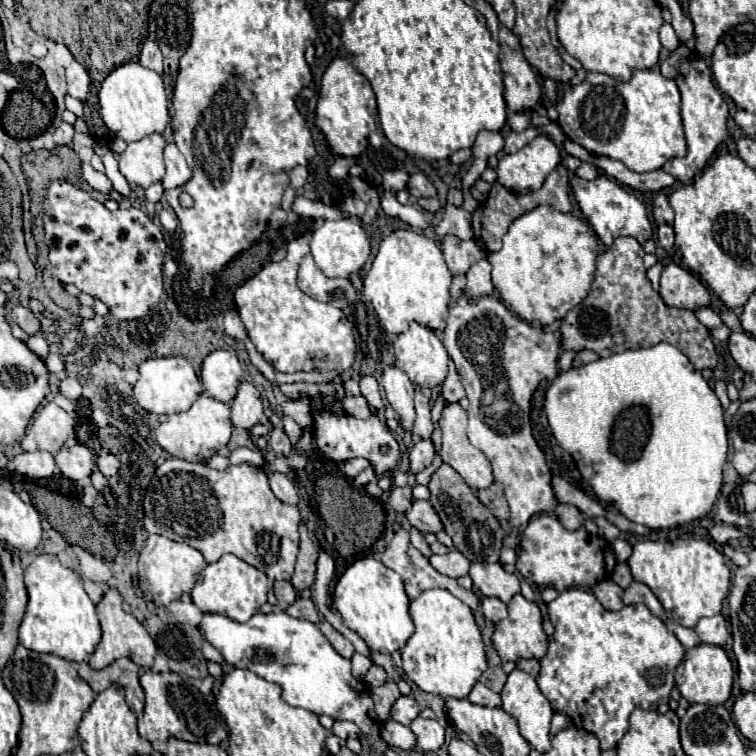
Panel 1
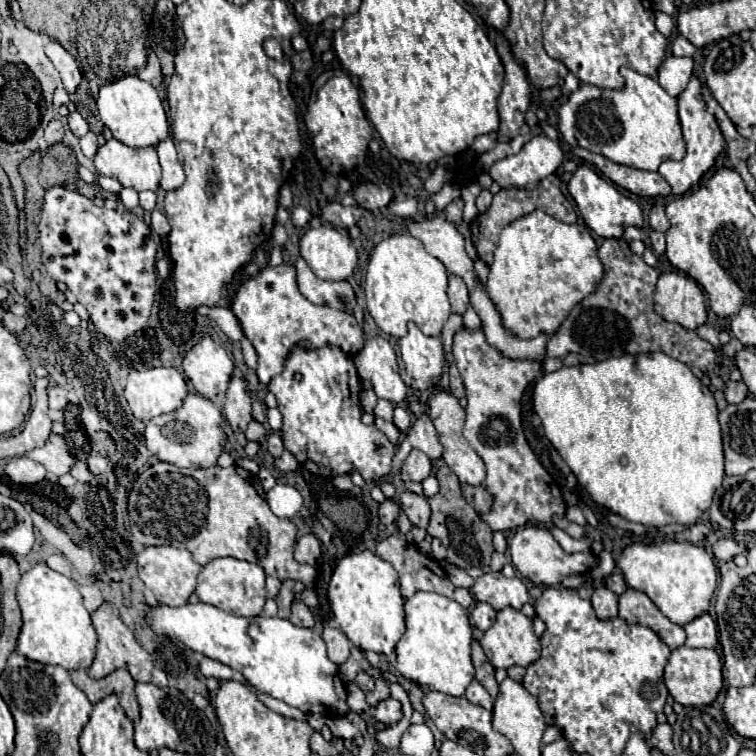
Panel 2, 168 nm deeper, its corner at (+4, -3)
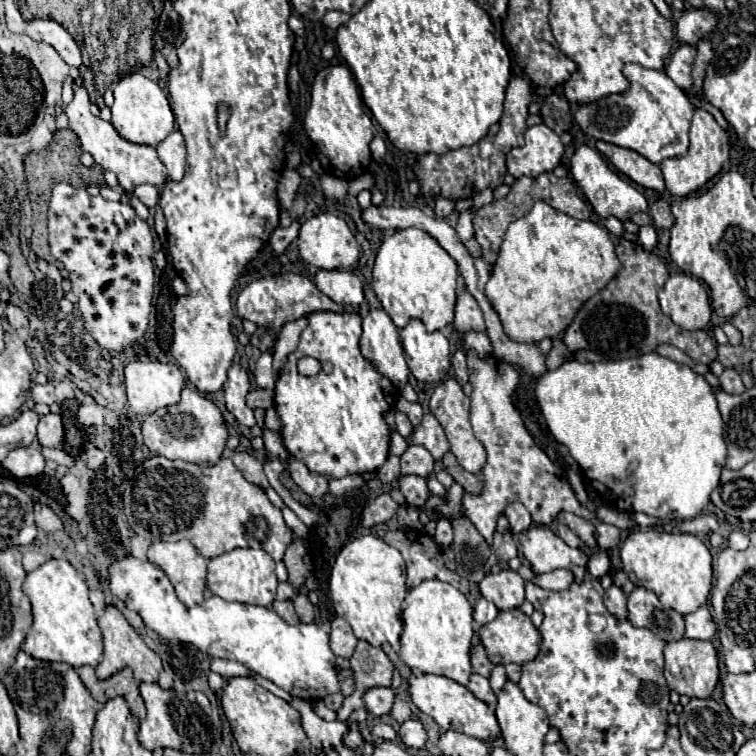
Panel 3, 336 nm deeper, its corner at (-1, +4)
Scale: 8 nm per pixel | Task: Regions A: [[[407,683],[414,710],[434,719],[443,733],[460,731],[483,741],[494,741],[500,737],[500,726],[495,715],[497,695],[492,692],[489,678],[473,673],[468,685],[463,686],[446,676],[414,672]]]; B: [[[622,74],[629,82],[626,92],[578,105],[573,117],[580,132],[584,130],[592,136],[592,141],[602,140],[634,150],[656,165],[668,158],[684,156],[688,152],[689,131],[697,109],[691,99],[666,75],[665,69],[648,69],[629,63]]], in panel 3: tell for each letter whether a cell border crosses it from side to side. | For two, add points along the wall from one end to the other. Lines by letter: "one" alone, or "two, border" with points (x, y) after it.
A: two, border (465, 687), (480, 700), (494, 711)
B: one

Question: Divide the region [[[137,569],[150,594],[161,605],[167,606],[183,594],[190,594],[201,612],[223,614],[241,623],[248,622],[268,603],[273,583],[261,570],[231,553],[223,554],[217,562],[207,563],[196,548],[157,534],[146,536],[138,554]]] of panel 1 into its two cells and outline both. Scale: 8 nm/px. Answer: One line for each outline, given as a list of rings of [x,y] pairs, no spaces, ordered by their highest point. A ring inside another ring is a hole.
[[[153,534],[146,536],[146,541],[138,554],[137,569],[140,579],[144,581],[154,599],[167,606],[183,594],[190,594],[207,564],[203,554],[196,548]]]
[[[228,553],[217,562],[208,563],[190,592],[192,602],[201,612],[223,614],[237,622],[248,622],[260,608],[268,603],[268,593],[272,590],[272,581],[251,564]]]

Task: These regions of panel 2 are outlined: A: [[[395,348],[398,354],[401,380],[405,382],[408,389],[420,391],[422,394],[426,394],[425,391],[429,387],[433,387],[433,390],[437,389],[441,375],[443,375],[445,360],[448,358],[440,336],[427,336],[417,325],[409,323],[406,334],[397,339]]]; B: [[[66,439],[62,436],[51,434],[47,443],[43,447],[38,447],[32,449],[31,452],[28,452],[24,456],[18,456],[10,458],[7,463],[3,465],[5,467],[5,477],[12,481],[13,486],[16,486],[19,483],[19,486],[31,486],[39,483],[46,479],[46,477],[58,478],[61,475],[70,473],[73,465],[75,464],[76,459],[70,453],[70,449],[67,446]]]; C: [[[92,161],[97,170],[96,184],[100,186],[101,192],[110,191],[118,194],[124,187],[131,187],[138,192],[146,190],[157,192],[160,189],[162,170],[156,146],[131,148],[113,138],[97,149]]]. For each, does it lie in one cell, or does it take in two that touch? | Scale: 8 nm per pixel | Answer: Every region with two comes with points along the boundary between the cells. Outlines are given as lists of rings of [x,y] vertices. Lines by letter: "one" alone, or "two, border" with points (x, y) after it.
A: one
B: two, border (24, 455), (36, 460), (49, 474)
C: two, border (97, 175), (111, 176), (123, 187)

